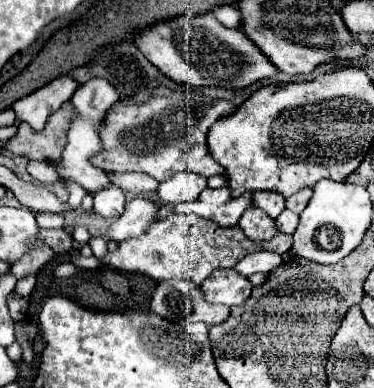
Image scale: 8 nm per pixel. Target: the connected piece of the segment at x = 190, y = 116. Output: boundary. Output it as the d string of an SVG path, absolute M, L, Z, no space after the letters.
M185 87L183 91L173 91L169 97L149 97L143 103L117 101L99 123L101 151L91 157L97 169L107 173L147 173L157 181L165 181L181 171L203 173L211 177L223 173L207 147L207 133L211 125L233 113L237 107L229 99L205 97L197 87Z

